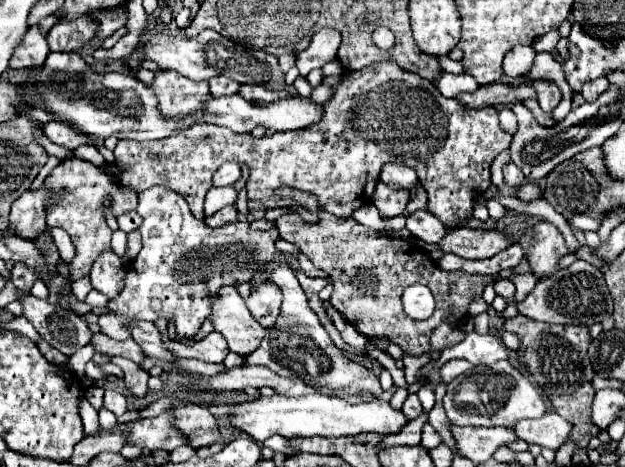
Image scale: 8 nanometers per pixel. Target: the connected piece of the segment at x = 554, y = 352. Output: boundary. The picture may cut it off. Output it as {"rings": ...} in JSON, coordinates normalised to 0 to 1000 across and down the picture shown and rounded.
{"rings":[[[830,672],[808,690],[808,707],[834,724],[834,754],[830,754],[834,775],[846,788],[859,822],[869,831],[872,848],[885,861],[891,887],[917,908],[910,942],[917,942],[923,959],[936,959],[939,946],[958,929],[958,916],[946,904],[946,861],[952,835],[946,827],[949,788],[939,762],[939,741],[946,732],[942,702],[885,698],[846,685],[843,677]]]}

